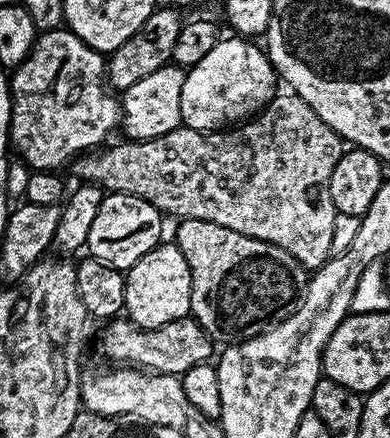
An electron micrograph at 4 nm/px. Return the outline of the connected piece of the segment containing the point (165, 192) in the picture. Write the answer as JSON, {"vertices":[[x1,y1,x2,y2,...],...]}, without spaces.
{"vertices":[[294,93,286,94,276,94,275,98,266,107,262,108,258,114,240,122,238,125,232,126,230,129,198,131,180,125,177,129,173,129,161,137,122,141,123,143,117,144,116,147,107,145,102,149,92,149,84,154,77,155,71,160,69,171,72,171,79,178,79,181,93,183,97,187,102,187,104,192,114,193,120,191,126,195,141,197,145,201,149,201,149,205,153,205,164,216,175,215,176,220,213,221,213,225,225,225,225,229,233,229,237,233,245,233,249,237,269,241,273,245,285,249,285,253,293,253,293,257,297,257,297,261,303,267,314,269,321,266,333,254,331,246,335,243,337,212,333,205,333,197,329,193,329,181,333,177,333,169,337,169,337,161,343,156,345,143,344,140,339,138,336,131,329,129,329,125,325,125,325,121,321,121,321,117,317,117,317,113,313,113,313,109,309,109,309,105,305,101,301,101,299,95]]}

